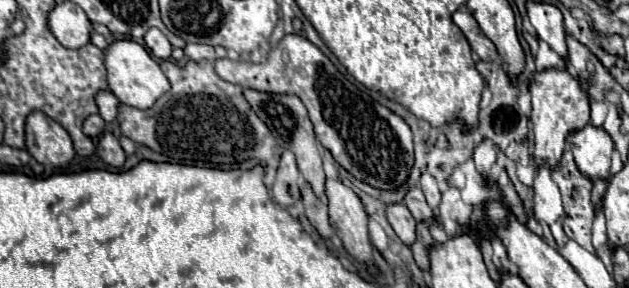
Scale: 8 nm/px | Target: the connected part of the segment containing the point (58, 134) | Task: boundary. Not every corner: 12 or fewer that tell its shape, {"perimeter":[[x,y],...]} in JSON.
{"perimeter":[[43,112],[27,118],[27,152],[39,164],[69,166],[71,136]]}

